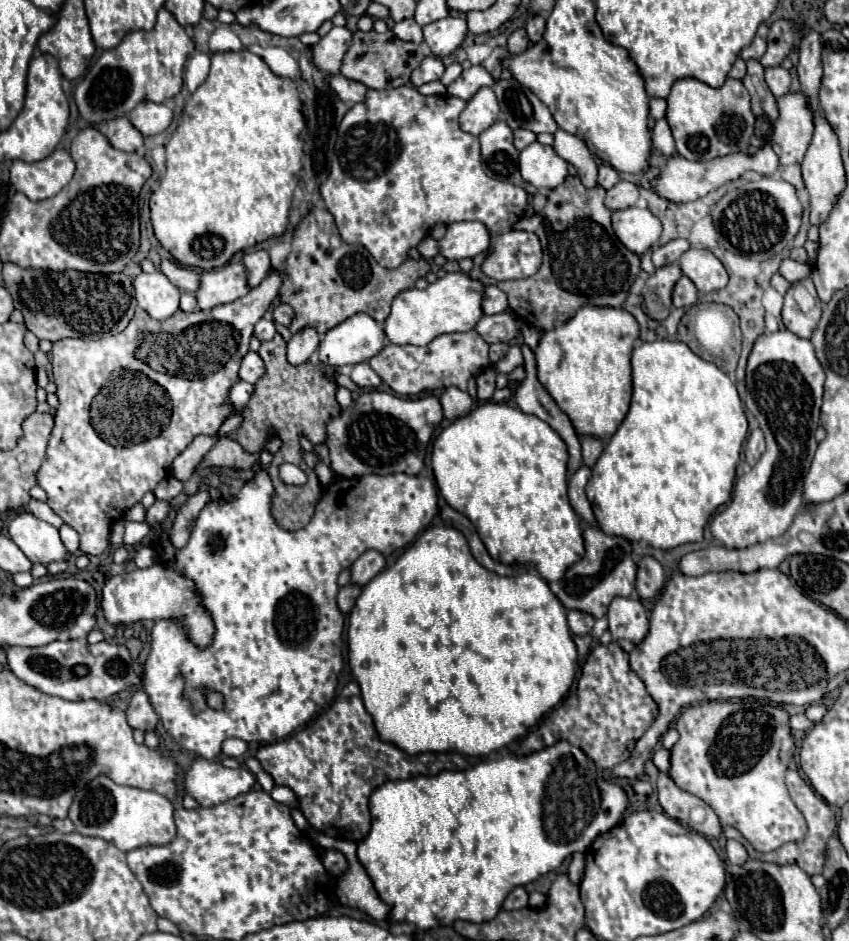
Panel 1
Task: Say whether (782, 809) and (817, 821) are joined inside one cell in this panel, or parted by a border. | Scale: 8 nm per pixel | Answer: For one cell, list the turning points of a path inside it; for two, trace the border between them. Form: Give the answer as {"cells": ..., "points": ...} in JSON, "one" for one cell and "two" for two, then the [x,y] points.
{"cells":"two","points":[[777,849],[788,842],[802,842],[808,831],[804,815],[794,804],[785,783],[785,775],[788,770]]}

